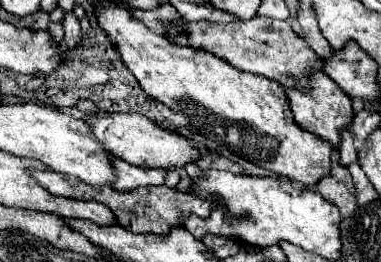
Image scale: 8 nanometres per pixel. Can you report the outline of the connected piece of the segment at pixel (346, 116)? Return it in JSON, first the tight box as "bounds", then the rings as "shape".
{"bounds":[287,72,353,148],"shape":[[[315,72],[313,78],[311,78],[311,92],[301,92],[301,90],[287,90],[287,96],[289,96],[289,104],[291,104],[291,110],[293,110],[293,116],[295,116],[295,122],[319,136],[321,140],[329,142],[333,148],[339,148],[341,144],[341,132],[345,132],[351,122],[353,122],[353,104],[351,104],[351,98],[325,74],[325,72]]]}

